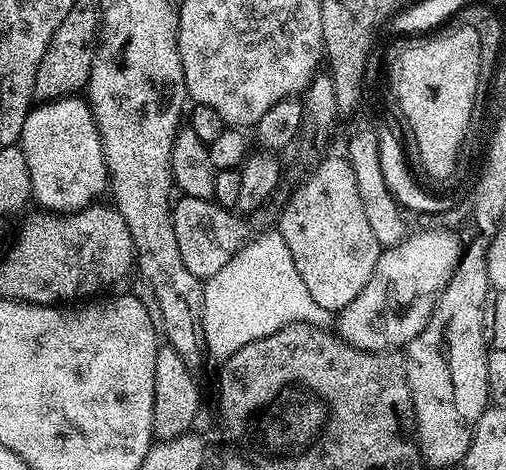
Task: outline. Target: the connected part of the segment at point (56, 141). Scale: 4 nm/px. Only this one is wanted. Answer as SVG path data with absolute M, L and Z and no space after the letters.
M71 94L61 100L49 99L31 107L28 118L24 118L20 147L24 154L24 162L28 162L28 178L32 180L30 194L33 203L39 204L39 209L59 214L79 212L81 208L88 208L95 203L101 197L98 195L102 191L107 191L108 177L104 150L98 127L94 125L94 116L90 113L90 105L85 99Z

